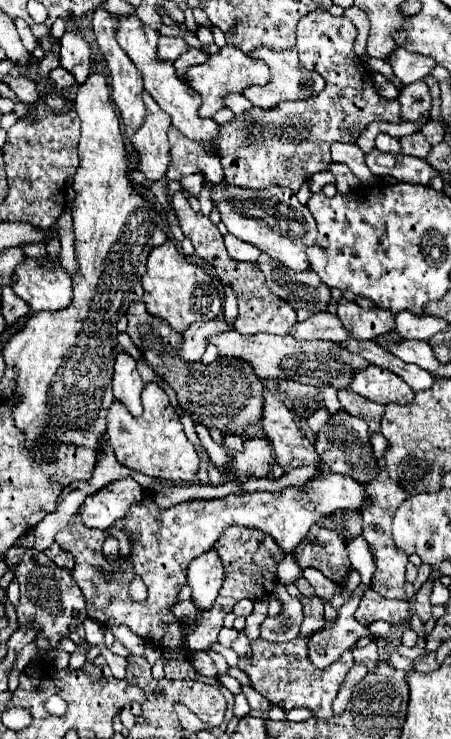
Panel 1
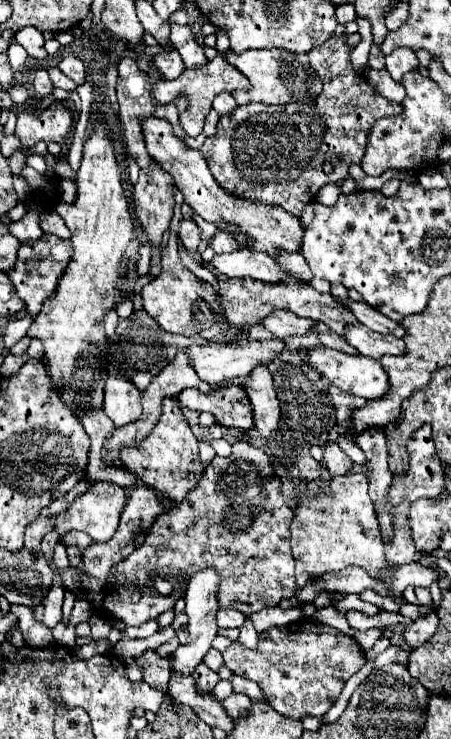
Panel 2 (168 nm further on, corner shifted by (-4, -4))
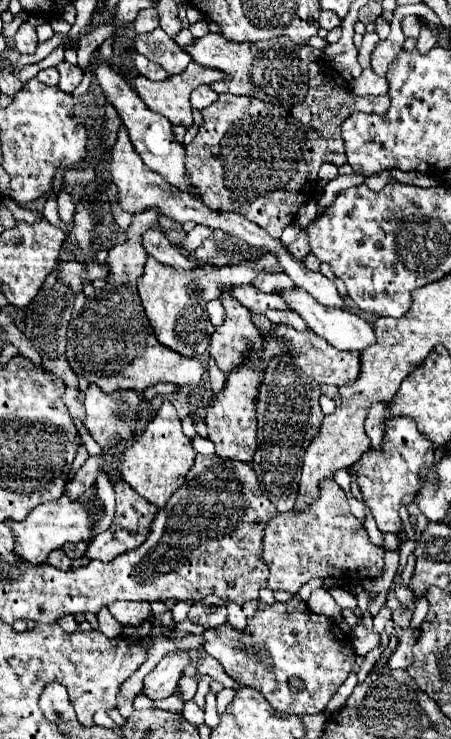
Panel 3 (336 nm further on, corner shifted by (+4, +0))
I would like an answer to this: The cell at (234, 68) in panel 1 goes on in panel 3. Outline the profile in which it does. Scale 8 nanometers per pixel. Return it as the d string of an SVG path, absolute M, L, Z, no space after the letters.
M190 62L184 72L180 72L178 76L168 76L168 78L162 80L162 82L150 82L150 80L144 78L144 76L136 76L136 78L134 78L134 88L136 88L138 96L142 98L142 102L144 102L148 108L152 108L154 112L158 112L158 114L162 114L164 118L168 118L172 126L180 124L180 126L188 128L188 126L192 124L192 116L190 116L190 92L192 92L194 88L202 86L202 84L212 84L212 82L222 80L222 78L226 78L222 72L218 72L218 70L214 70L214 68L206 68L206 66L200 66L200 64Z

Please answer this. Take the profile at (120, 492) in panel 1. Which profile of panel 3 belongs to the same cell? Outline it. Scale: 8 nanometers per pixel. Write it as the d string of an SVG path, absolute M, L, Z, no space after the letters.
M64 494L62 498L54 500L54 502L46 502L36 506L24 522L14 522L14 520L6 520L4 524L12 530L14 534L14 554L20 556L22 560L26 558L26 562L30 564L42 564L46 562L48 554L52 550L62 548L66 542L80 542L80 540L90 540L90 526L96 522L98 518L92 516L90 508L82 502L70 502L68 496Z

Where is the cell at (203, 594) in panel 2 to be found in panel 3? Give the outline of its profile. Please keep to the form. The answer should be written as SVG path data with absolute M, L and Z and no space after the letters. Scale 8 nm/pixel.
M174 652L168 654L158 666L144 678L142 694L150 700L162 700L176 692L178 678L182 676L182 670L186 666L188 654L186 652Z

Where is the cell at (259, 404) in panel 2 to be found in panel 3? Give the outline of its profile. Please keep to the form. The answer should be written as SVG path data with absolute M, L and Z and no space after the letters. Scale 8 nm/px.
M222 290L220 302L226 310L226 320L214 328L208 352L216 358L222 372L230 372L252 350L258 352L260 330L252 324L250 312L228 290Z

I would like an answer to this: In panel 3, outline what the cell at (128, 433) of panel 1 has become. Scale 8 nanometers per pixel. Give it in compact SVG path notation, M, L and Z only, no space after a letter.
M164 402L154 420L146 426L146 430L134 440L124 456L122 456L122 480L126 480L142 498L146 498L156 508L164 508L168 498L184 484L188 470L192 468L196 452L190 444L190 438L184 436L180 418L172 402Z

